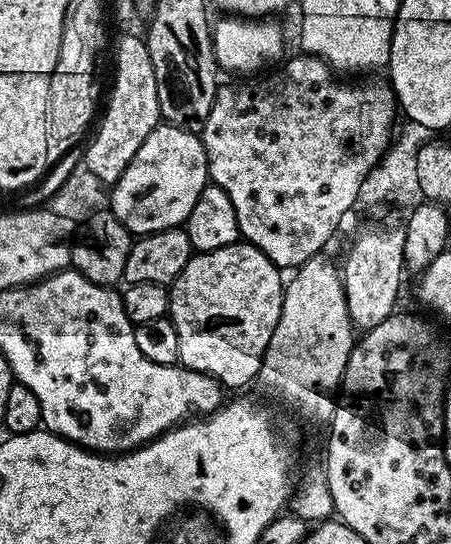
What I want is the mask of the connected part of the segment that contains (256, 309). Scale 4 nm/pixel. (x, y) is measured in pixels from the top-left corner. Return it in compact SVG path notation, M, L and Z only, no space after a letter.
M238 242L219 250L190 256L187 266L183 266L168 289L167 316L179 334L180 363L184 367L217 377L226 389L241 388L260 377L265 351L279 322L283 295L283 276L281 280L280 270L269 260L272 260L270 253L248 242Z

